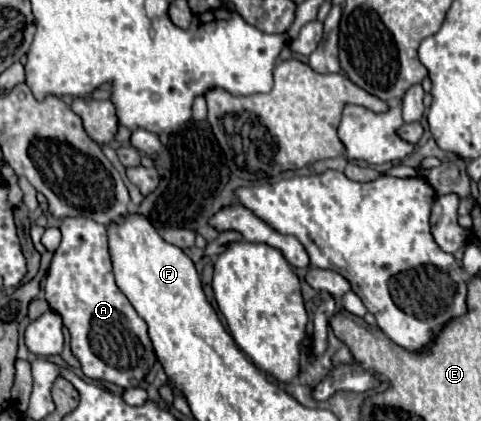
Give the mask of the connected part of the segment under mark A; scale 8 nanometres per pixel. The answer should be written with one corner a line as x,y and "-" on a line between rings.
65,217
61,221
61,245
57,247
49,273
47,273
47,303
49,307
61,315
65,327
71,335
71,351
81,363
81,371
89,379
109,381
123,389
135,387
155,365
153,343
147,335
145,321
135,313
129,299
117,287
115,277
111,273
111,259
107,253
107,233
105,225
89,219
89,217

